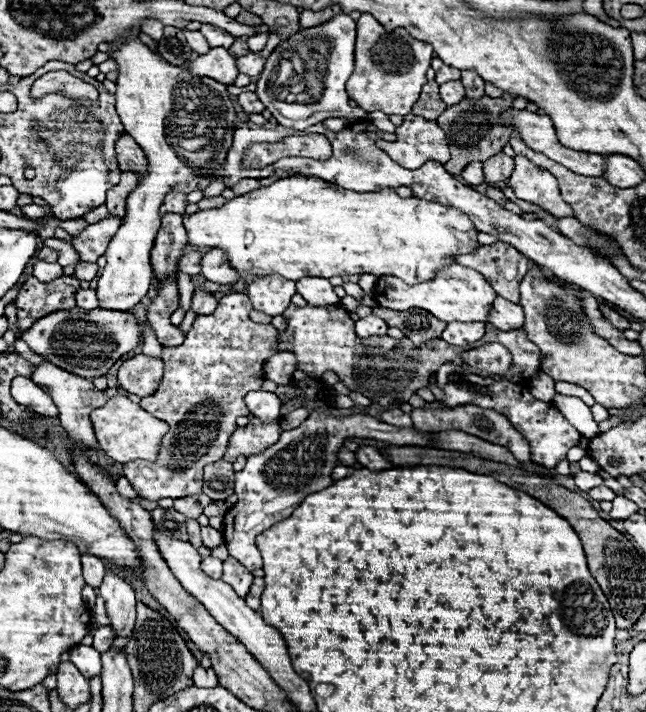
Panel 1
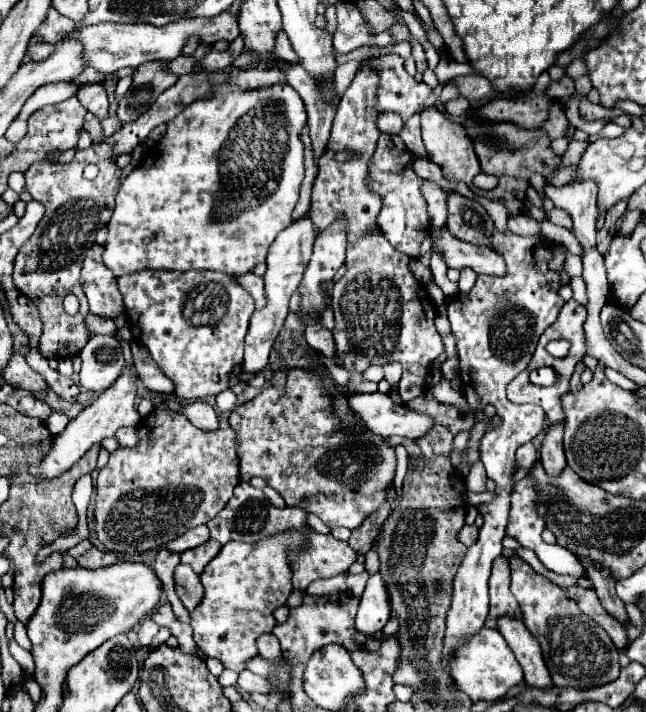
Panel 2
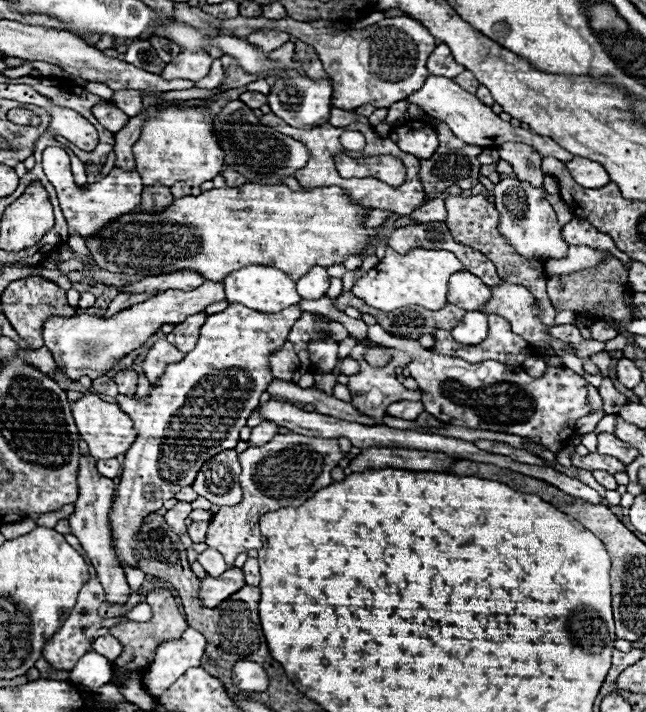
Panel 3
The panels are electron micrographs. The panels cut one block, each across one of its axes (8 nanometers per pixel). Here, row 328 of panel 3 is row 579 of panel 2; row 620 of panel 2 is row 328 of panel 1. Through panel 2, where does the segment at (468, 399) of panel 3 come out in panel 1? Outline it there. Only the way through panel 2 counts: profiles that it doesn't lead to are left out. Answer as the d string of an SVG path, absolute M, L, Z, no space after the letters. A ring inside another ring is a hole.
M372 314L366 316L366 318L356 320L356 334L360 334L360 336L370 336L370 334L372 336L384 336L386 330L388 330L388 326Z

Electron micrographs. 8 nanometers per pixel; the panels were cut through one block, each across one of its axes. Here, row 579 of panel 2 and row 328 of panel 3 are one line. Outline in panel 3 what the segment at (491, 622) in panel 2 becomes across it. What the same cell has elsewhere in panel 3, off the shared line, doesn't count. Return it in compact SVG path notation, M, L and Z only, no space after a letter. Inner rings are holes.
M490 314L488 320L492 320L492 330L484 342L468 348L464 344L456 344L450 332L434 332L436 346L432 350L448 356L460 357L468 362L498 360L510 366L522 366L522 362L528 356L532 356L534 348L524 338L516 336L510 330L510 324L502 316Z

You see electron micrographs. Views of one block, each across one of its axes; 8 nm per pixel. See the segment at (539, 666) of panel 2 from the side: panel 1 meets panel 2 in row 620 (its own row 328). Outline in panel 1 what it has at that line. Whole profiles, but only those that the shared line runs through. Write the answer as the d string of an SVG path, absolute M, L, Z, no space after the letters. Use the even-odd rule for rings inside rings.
M496 298L494 306L490 310L490 324L494 324L500 330L522 330L524 324L524 312L520 304L512 304L504 298Z

